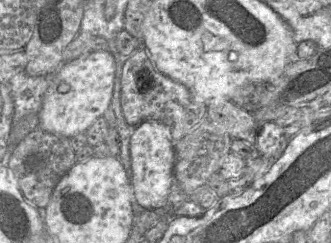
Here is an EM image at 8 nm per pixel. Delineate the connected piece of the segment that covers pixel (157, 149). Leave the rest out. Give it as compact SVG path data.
M146 120L133 128L130 139L130 182L135 200L146 209L164 205L174 187L174 143L168 128L159 121Z

